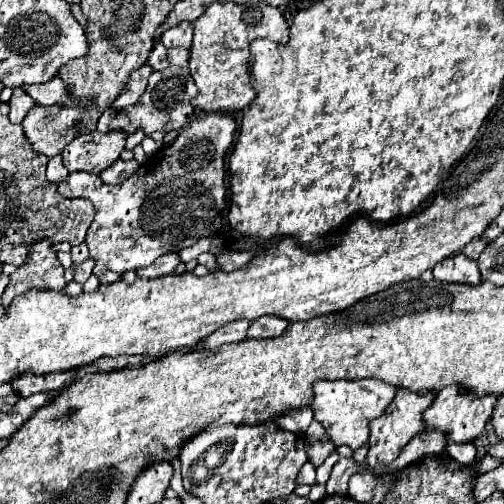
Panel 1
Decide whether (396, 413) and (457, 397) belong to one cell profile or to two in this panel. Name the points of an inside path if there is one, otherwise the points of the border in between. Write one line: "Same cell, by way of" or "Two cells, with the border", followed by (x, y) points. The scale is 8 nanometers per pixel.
Two cells, with the border (424, 427), (425, 410), (427, 410), (427, 408), (430, 408), (431, 404), (433, 404), (433, 402), (435, 401), (436, 393)

